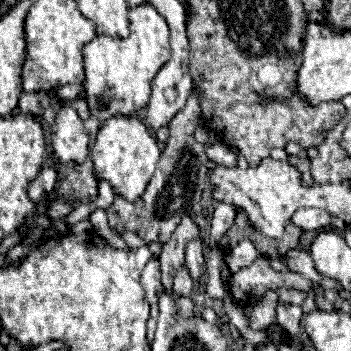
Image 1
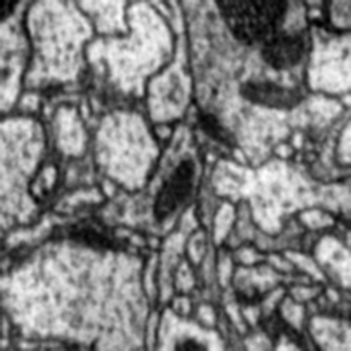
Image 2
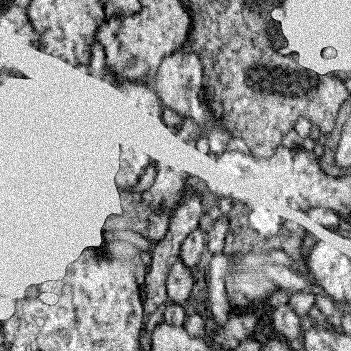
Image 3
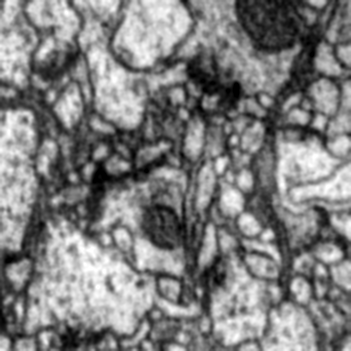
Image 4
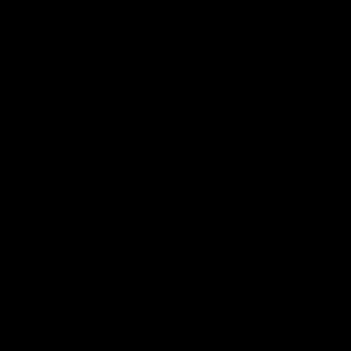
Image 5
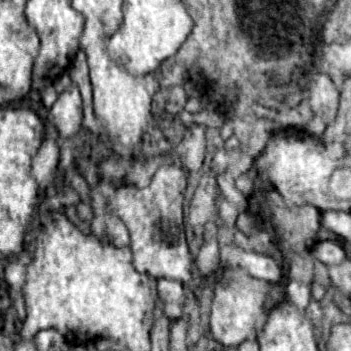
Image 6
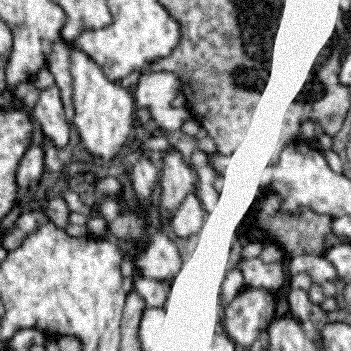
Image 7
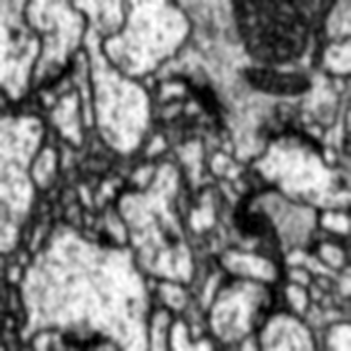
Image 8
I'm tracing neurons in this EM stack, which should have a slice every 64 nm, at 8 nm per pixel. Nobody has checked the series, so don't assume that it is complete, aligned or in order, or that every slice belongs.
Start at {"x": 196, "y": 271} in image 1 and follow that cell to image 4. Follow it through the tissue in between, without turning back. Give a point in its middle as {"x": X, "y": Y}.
{"x": 208, "y": 181}

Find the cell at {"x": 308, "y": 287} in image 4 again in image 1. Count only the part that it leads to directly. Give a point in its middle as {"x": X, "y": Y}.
{"x": 289, "y": 317}

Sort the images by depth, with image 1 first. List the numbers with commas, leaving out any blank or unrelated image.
1, 2, 3, 7, 8, 6, 4

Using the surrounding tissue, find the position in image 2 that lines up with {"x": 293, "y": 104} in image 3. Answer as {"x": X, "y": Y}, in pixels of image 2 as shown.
{"x": 287, "y": 114}

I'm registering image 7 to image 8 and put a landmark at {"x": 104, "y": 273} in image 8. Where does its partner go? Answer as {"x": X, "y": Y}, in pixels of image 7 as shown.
{"x": 82, "y": 267}

